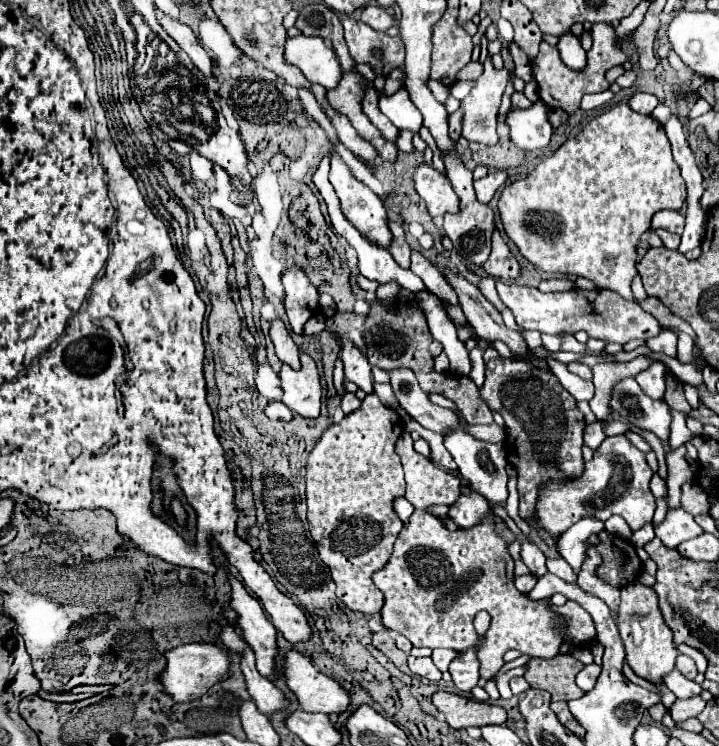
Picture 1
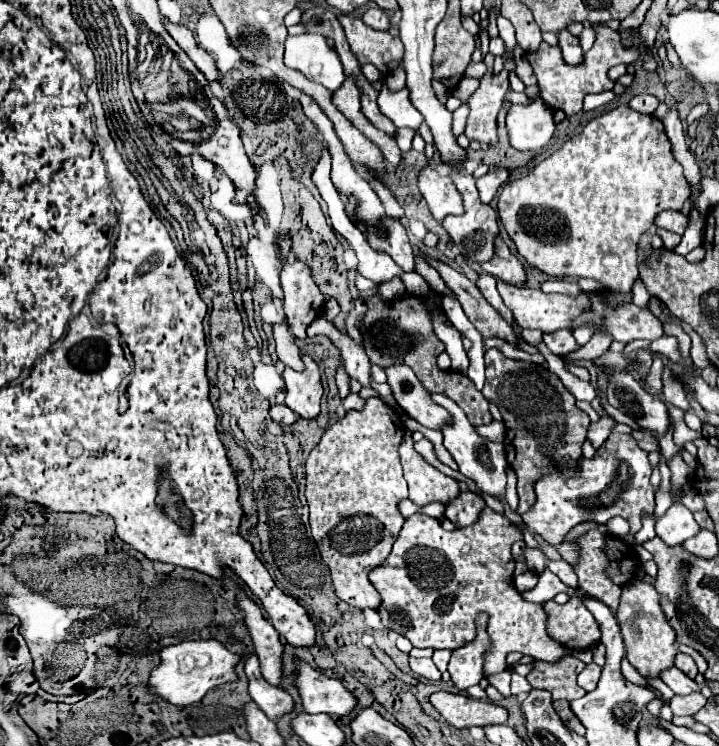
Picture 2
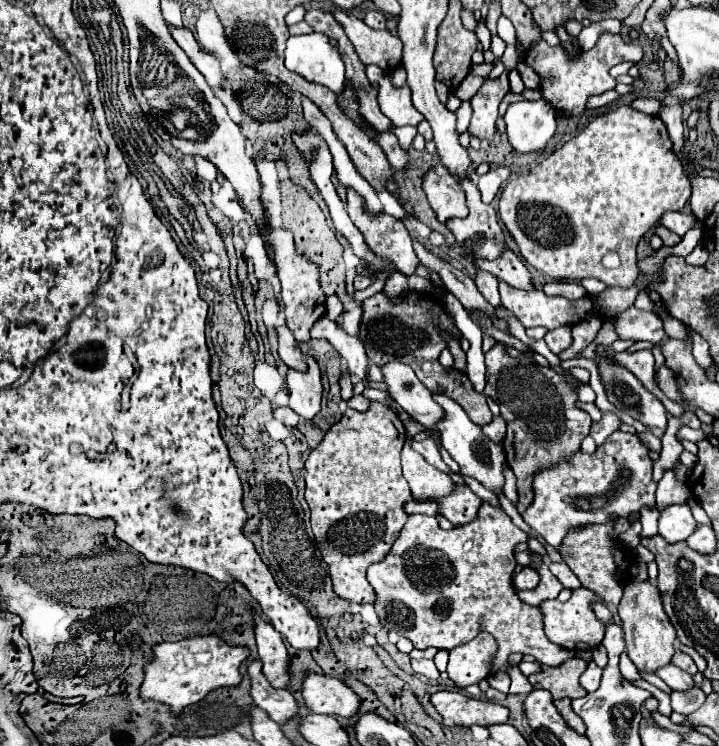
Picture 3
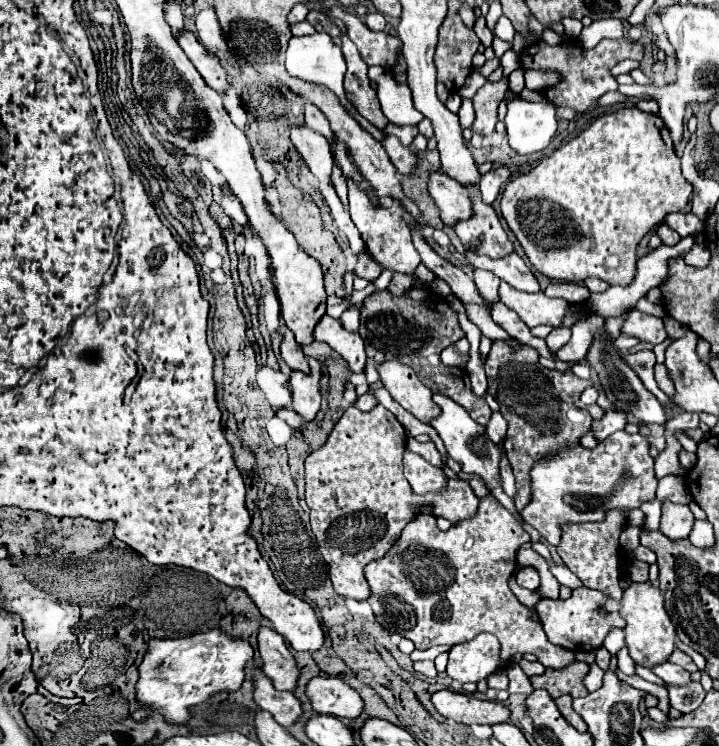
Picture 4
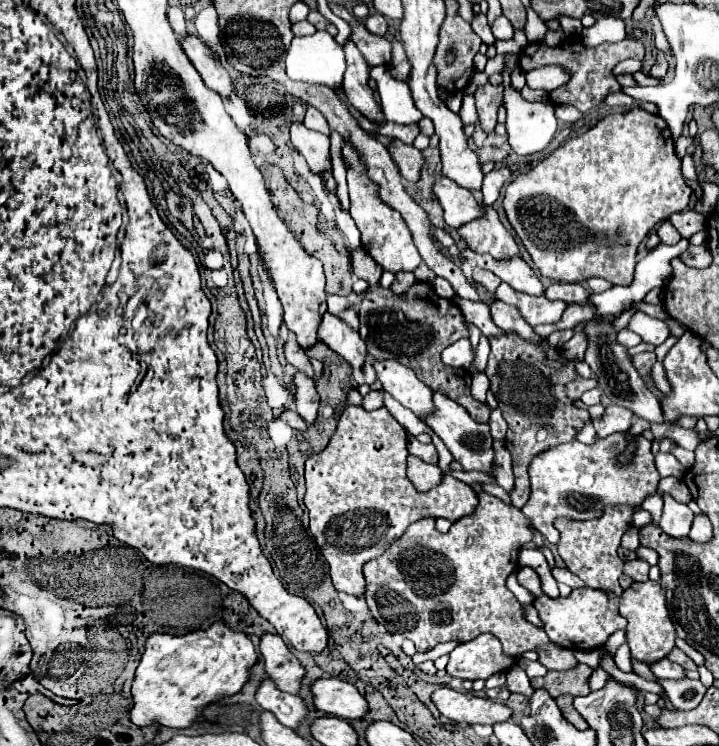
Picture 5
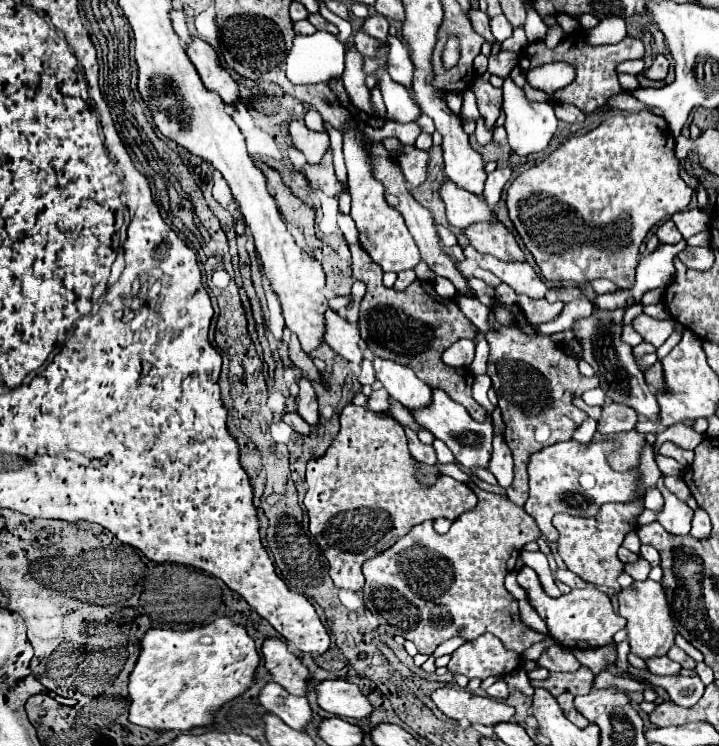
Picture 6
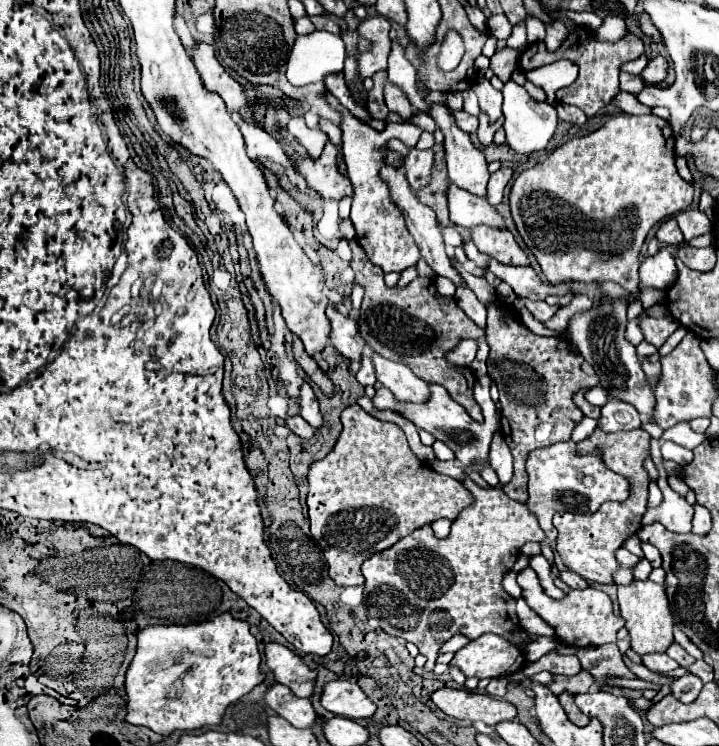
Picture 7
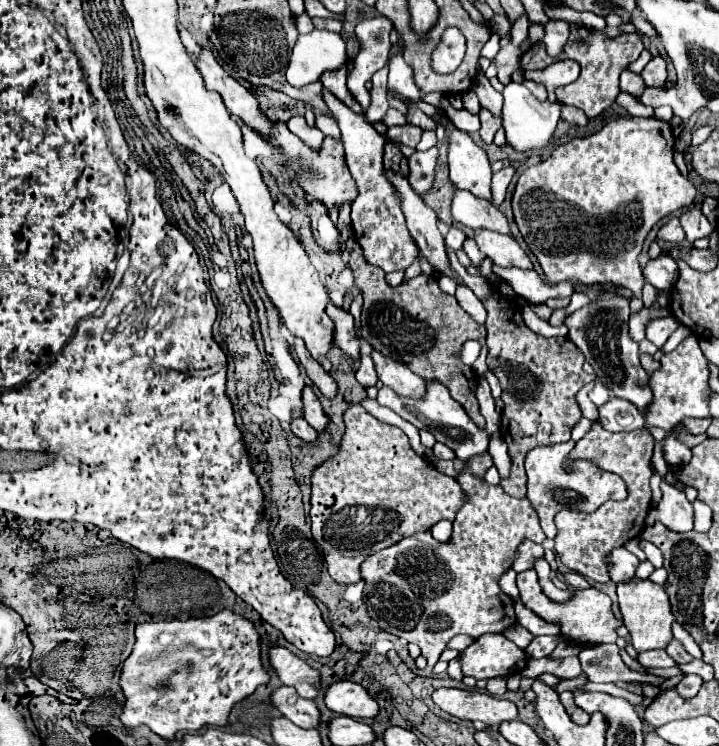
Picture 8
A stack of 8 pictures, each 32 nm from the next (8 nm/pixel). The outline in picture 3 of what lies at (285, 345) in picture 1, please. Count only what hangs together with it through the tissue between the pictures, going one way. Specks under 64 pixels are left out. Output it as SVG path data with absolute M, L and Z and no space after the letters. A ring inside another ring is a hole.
M280 326L280 328L276 328L276 330L278 330L278 354L280 354L282 362L284 362L288 368L306 372L308 366L306 366L306 362L304 362L304 354L300 352L300 346L298 346L298 342L294 340L292 332L290 332L286 326Z

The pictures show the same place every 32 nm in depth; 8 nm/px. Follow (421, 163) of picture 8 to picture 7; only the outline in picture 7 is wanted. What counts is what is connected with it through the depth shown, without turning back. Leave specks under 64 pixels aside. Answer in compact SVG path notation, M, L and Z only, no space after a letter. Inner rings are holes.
M410 150L410 156L404 158L404 170L406 178L412 186L412 190L420 190L428 186L434 166L434 150Z

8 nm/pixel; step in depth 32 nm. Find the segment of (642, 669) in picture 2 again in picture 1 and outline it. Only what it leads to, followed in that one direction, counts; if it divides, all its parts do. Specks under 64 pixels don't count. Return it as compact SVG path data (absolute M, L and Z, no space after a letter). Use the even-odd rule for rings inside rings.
M638 580L622 588L622 602L618 608L618 628L626 646L626 660L630 668L648 682L662 682L664 674L676 666L676 644L672 640L672 630L666 626L664 616L658 606L658 594L654 588L640 584Z

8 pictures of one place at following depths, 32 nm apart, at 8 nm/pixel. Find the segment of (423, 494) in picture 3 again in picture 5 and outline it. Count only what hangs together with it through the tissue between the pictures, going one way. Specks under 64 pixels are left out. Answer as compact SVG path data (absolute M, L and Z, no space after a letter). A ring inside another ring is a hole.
M408 456L408 476L412 478L414 486L420 492L424 492L424 490L438 486L438 482L442 478L442 470L438 466L432 466L432 464L418 460L416 456Z

